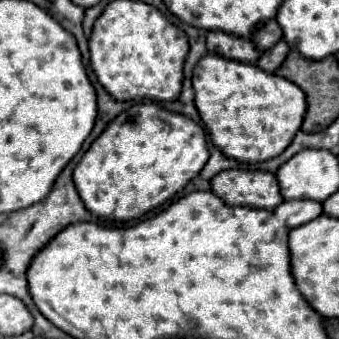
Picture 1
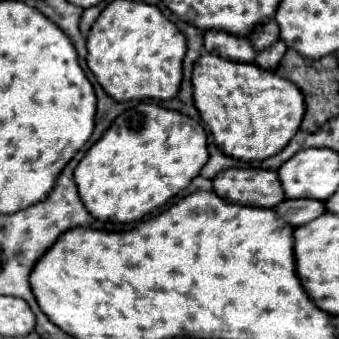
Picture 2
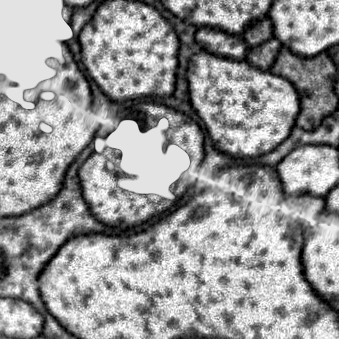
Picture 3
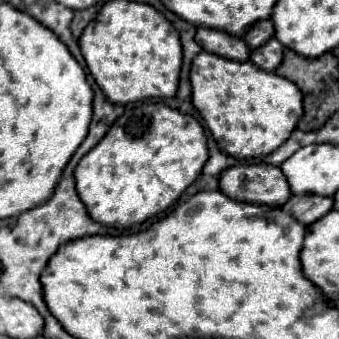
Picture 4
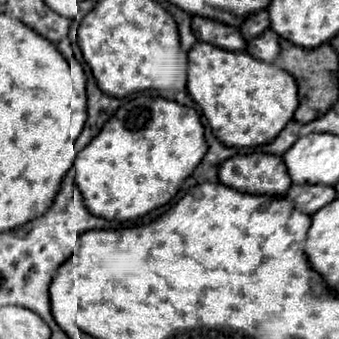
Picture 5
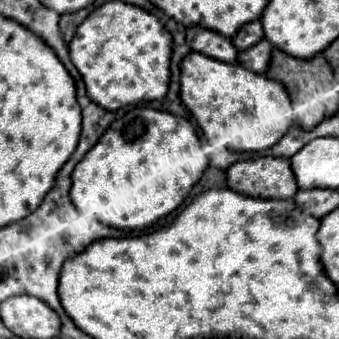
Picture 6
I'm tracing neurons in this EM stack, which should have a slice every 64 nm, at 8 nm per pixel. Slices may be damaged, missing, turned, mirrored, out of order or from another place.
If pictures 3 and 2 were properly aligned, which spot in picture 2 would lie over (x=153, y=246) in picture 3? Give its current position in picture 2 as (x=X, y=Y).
(x=149, y=244)

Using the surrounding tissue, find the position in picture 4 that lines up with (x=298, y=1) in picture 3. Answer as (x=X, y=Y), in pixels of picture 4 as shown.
(x=302, y=3)

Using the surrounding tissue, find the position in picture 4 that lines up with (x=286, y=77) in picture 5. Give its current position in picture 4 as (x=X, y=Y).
(x=287, y=86)

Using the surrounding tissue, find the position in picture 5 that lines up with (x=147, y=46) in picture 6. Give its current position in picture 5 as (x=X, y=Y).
(x=151, y=34)

